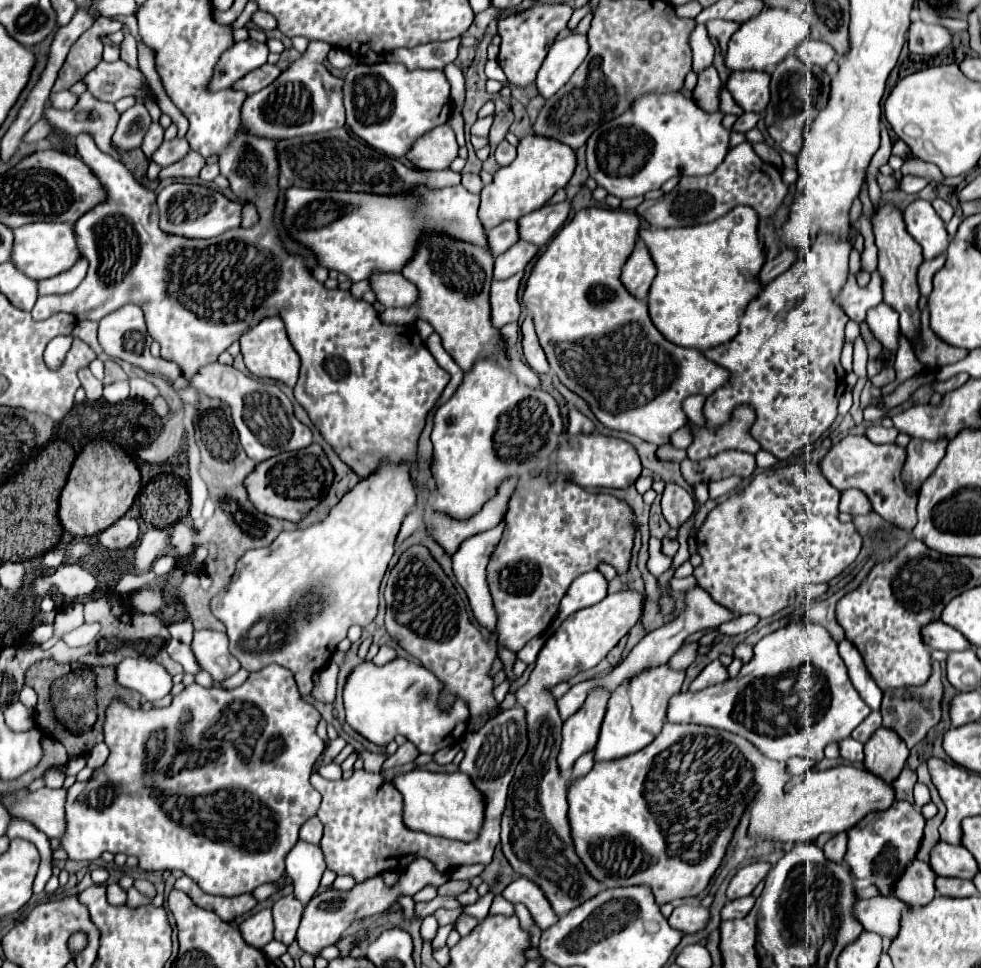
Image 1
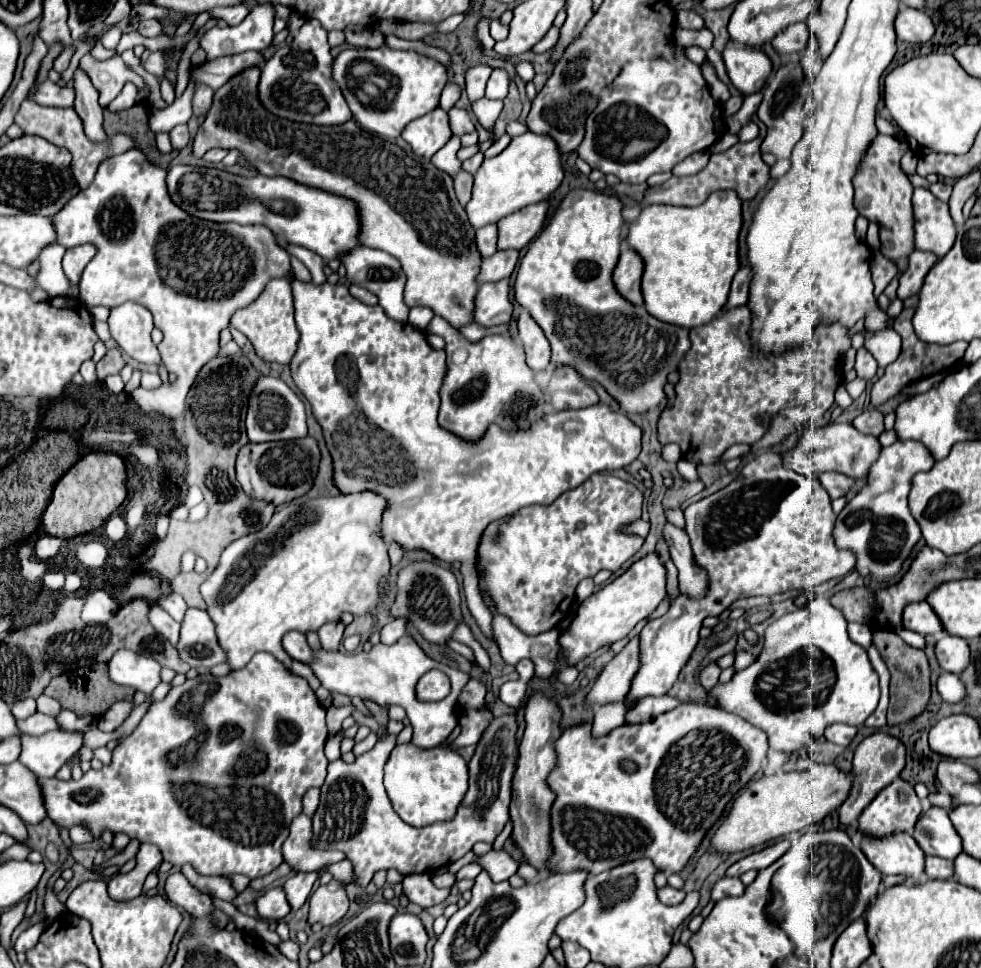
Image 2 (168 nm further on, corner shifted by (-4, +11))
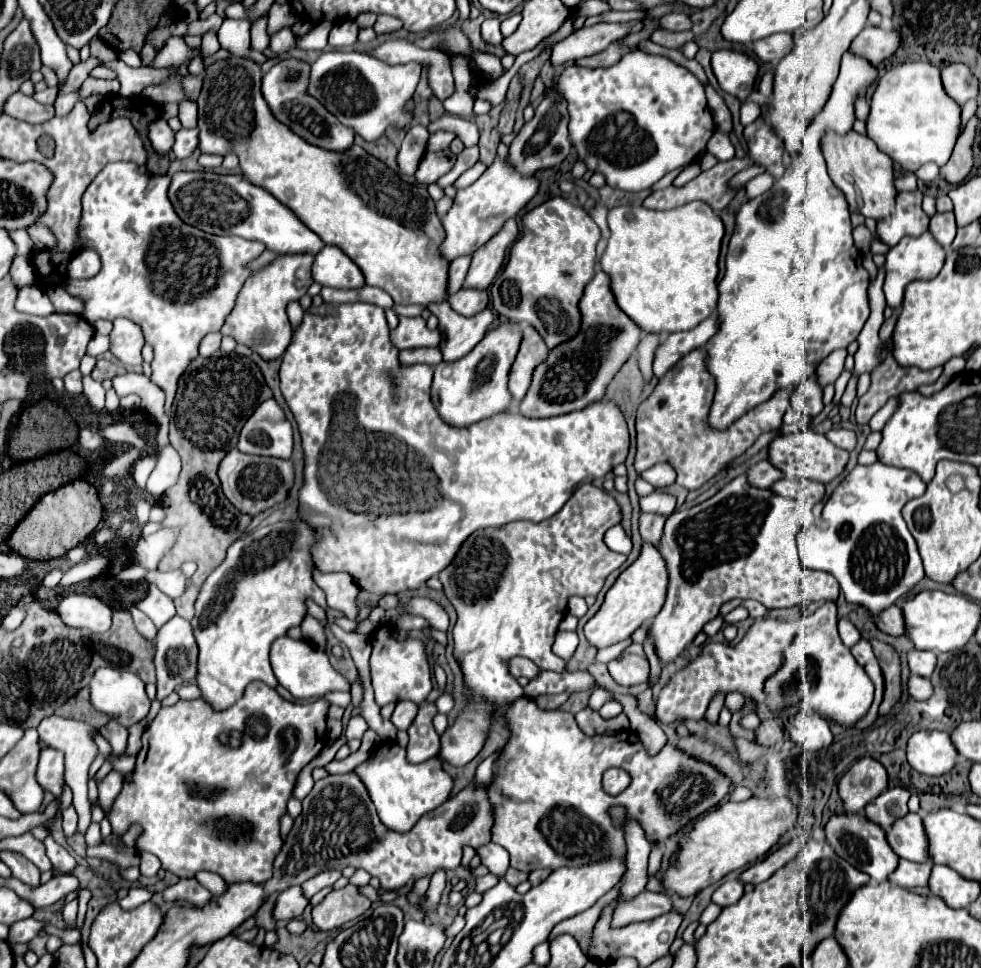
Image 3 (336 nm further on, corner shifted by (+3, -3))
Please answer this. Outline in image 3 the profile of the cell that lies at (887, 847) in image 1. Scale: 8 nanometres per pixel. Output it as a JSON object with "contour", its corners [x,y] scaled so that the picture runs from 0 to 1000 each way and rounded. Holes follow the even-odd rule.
{"contour":[[[905,814],[883,833],[881,843],[905,860],[915,845],[926,841],[926,824],[928,818],[924,814]]]}

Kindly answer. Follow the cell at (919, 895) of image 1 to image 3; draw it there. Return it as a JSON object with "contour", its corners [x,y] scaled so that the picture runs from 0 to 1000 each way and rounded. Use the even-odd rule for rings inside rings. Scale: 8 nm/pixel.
{"contour":[[[864,841],[862,843],[848,843],[846,849],[842,851],[842,868],[852,878],[852,882],[856,886],[866,890],[877,901],[883,901],[889,907],[889,911],[905,909],[905,905],[915,897],[917,884],[905,872],[903,860],[897,853],[885,849],[877,841],[871,841],[871,843],[864,843]]]}

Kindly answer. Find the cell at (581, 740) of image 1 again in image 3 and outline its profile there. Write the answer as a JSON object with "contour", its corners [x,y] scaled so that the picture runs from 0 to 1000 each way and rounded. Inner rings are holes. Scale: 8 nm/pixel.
{"contour":[[[654,665],[640,667],[628,682],[620,684],[620,692],[622,692],[622,698],[632,709],[638,709],[638,711],[661,705],[663,688]]]}

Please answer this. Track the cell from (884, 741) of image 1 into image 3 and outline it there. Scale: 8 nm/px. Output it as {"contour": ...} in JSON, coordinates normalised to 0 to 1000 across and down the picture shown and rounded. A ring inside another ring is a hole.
{"contour":[[[881,781],[875,787],[871,787],[854,808],[854,820],[864,841],[879,839],[881,833],[903,814],[905,814],[903,793],[887,781]]]}

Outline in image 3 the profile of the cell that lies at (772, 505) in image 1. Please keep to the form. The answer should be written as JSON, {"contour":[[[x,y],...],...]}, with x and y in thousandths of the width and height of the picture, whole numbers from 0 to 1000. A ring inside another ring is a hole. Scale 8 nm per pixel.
{"contour":[[[760,490],[742,498],[724,517],[681,533],[673,562],[681,585],[681,612],[661,653],[675,688],[697,674],[740,620],[767,618],[781,628],[852,620],[856,610],[852,597],[844,591],[824,589],[815,581],[811,554],[818,545],[820,529],[809,517],[767,502]]]}

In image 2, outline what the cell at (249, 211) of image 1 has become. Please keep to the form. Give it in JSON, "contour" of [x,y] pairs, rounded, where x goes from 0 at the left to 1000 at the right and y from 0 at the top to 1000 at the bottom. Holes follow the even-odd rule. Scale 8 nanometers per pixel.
{"contour":[[[297,265],[297,276],[301,286],[309,291],[317,291],[317,283],[315,279],[301,265]]]}

